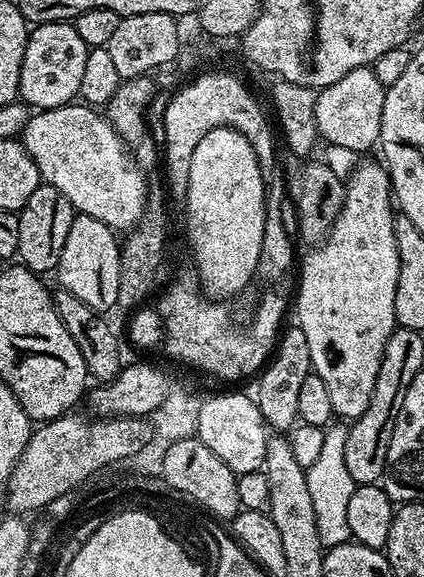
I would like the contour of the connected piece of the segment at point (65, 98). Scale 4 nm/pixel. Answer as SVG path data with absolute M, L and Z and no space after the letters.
M73 22L37 24L26 37L24 61L20 65L18 93L31 109L47 111L73 103L79 98L80 82L90 48L84 45Z

